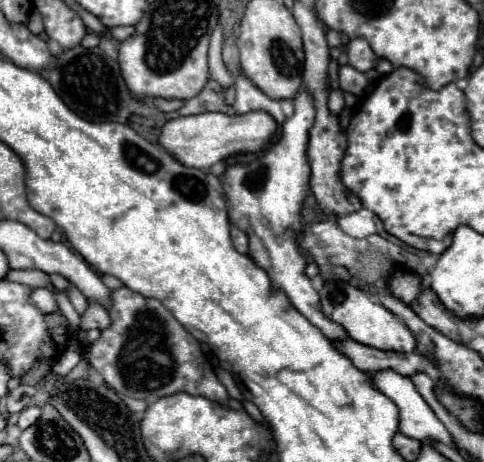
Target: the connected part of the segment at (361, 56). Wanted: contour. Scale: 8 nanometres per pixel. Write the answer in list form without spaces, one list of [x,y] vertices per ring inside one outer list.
[[[356,38],[350,40],[348,44],[348,64],[360,72],[368,72],[372,68],[376,68],[378,56],[372,52],[370,44],[364,38]]]

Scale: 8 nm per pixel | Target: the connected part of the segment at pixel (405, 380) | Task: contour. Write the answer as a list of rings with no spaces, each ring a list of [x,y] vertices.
[[[380,370],[380,372],[374,372],[372,374],[372,380],[374,380],[374,386],[382,392],[382,394],[386,394],[396,406],[398,406],[398,410],[400,410],[400,432],[402,434],[406,434],[406,436],[410,436],[410,438],[416,438],[416,440],[420,440],[420,442],[434,442],[434,440],[438,440],[438,442],[444,442],[444,444],[450,444],[452,446],[452,438],[450,438],[450,434],[448,434],[448,430],[444,428],[444,424],[434,416],[434,412],[432,412],[432,408],[424,402],[424,398],[416,392],[416,388],[414,388],[414,384],[412,384],[412,380],[408,378],[408,376],[402,376],[402,374],[396,374],[394,370]]]

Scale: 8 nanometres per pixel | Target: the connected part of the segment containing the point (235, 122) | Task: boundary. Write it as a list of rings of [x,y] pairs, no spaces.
[[[262,110],[240,114],[224,114],[224,112],[204,112],[196,116],[178,116],[164,124],[160,142],[162,146],[174,154],[180,162],[192,168],[210,170],[216,162],[226,160],[236,154],[254,154],[260,152],[276,134],[278,124],[276,120]]]

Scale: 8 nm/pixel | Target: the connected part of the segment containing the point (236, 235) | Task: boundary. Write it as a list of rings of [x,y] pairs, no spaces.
[[[232,228],[230,234],[232,234],[232,242],[234,242],[236,250],[240,254],[248,254],[248,236],[246,236],[246,232],[242,232],[238,228]]]

